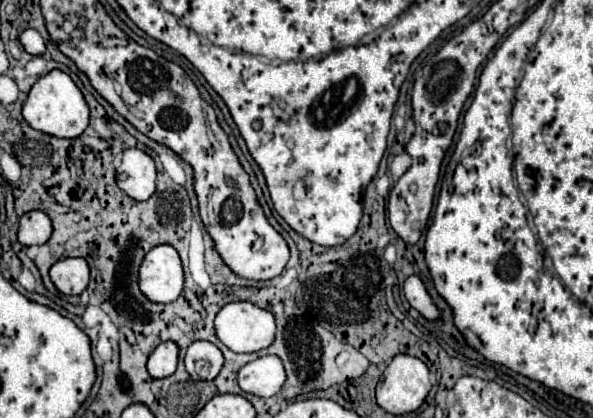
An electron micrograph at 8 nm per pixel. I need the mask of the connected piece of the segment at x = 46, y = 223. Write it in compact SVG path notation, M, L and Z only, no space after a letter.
M28 211L20 217L20 227L18 227L20 245L24 245L24 247L42 245L50 239L50 235L52 235L52 223L46 213Z

